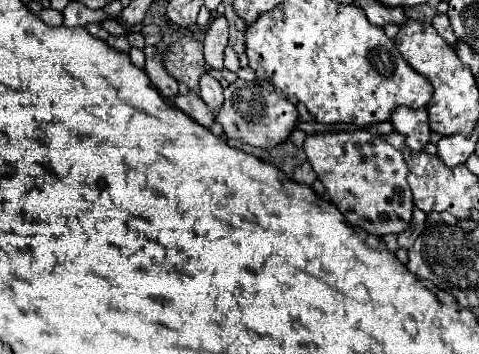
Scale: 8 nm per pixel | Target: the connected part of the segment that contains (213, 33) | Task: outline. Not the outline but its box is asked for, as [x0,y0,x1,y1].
[205,16,227,70]

